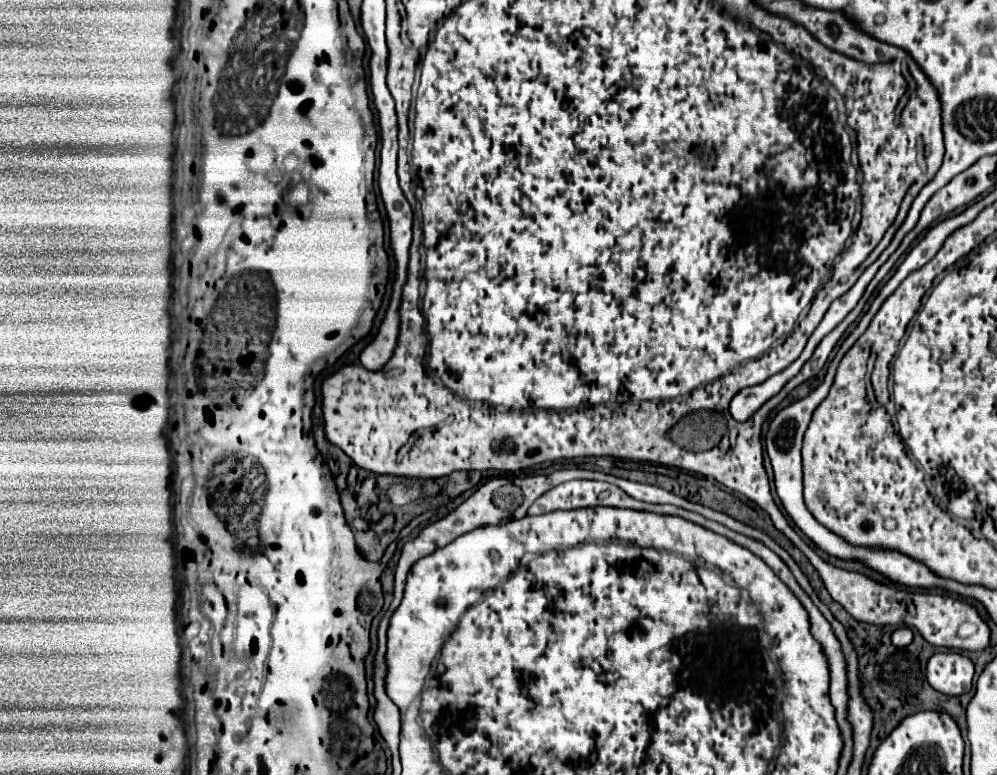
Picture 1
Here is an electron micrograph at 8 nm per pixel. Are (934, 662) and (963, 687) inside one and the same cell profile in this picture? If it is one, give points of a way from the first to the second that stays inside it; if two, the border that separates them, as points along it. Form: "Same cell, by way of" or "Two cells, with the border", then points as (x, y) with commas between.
Same cell, by way of (931, 675), (947, 687)

